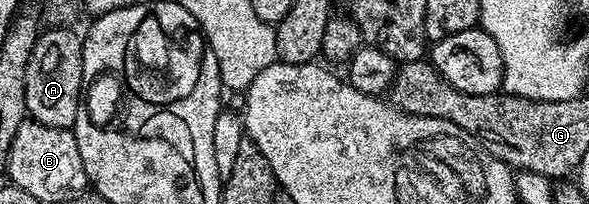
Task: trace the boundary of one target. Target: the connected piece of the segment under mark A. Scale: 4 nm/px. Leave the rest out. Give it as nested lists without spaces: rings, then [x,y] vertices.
[[[51,27],[40,32],[25,75],[28,114],[41,124],[53,128],[71,129],[74,126],[85,88],[83,37],[75,34],[75,31],[71,27]]]

